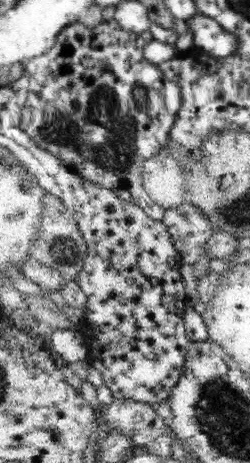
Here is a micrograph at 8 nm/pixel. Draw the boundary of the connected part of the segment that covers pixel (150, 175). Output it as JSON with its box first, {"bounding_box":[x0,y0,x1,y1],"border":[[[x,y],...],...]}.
{"bounding_box":[142,152,184,210],"border":[[[159,152],[150,156],[142,166],[144,187],[164,210],[184,202],[183,171],[175,157]]]}

